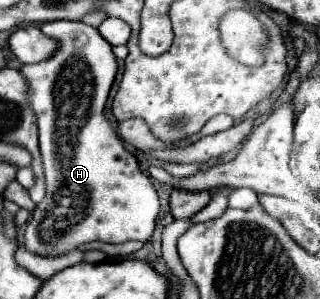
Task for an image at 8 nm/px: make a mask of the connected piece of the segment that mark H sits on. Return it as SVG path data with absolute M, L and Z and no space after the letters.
M50 21L42 23L42 33L58 41L54 57L34 65L22 65L20 73L30 85L26 103L38 117L40 131L40 153L46 173L46 197L32 211L26 223L24 247L36 255L62 255L76 249L80 243L104 241L104 243L126 243L126 241L148 241L156 217L160 211L158 195L150 183L150 177L138 167L134 153L124 149L116 129L104 117L104 105L118 73L118 59L112 53L110 43L98 33L98 29L80 21Z

